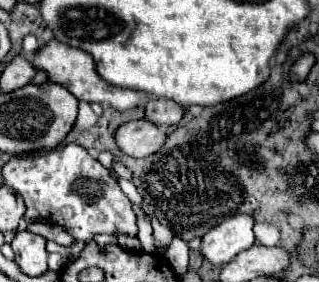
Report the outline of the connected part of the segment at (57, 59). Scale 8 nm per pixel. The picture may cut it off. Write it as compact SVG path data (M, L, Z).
M49 41L45 43L41 49L35 51L33 59L31 59L33 67L37 67L39 71L43 71L47 75L47 81L51 83L59 83L63 87L67 87L79 101L87 101L87 103L109 103L113 109L117 111L127 111L131 107L137 107L139 101L145 97L145 93L141 91L131 91L131 89L121 89L121 87L115 87L115 85L109 85L107 81L103 81L97 71L95 71L95 63L93 63L93 57L87 55L85 51L79 51L79 49L73 49L65 43L59 43L59 41Z

